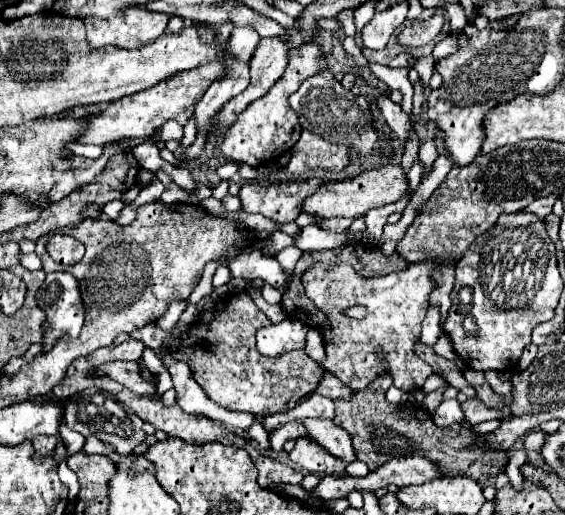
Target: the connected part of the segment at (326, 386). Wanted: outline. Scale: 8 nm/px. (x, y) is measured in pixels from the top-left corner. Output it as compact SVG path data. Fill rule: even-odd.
M324 371L324 379L318 383L316 393L324 395L324 397L330 397L330 399L338 399L338 397L350 399L350 395L352 395L352 391L350 391L348 387L344 387L344 385L342 385L332 373L328 373L328 371Z

